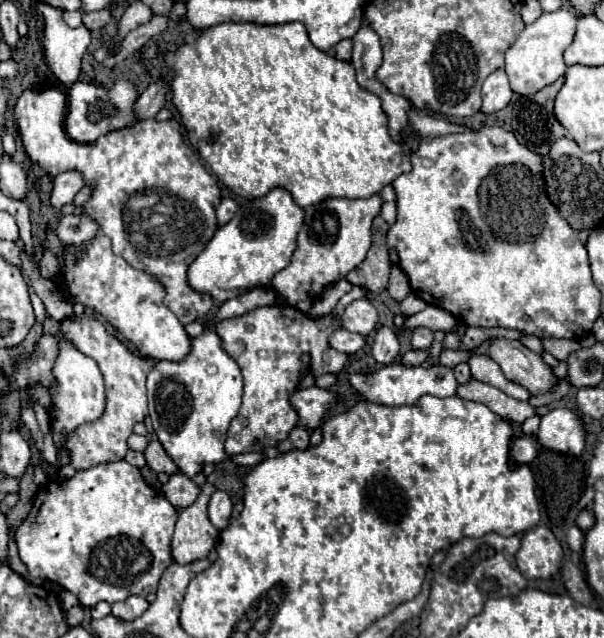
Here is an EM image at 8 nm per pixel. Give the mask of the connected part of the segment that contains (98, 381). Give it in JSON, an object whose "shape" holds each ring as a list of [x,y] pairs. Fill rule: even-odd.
{"shape":[[[61,341],[61,351],[55,361],[53,375],[57,377],[57,385],[49,389],[49,393],[55,401],[55,409],[51,411],[51,417],[55,419],[51,423],[51,433],[53,433],[55,445],[61,447],[69,429],[77,429],[79,425],[101,417],[101,413],[105,409],[105,383],[103,383],[103,375],[101,375],[97,363],[91,357],[77,351],[73,347],[73,343],[69,343],[69,341]]]}

